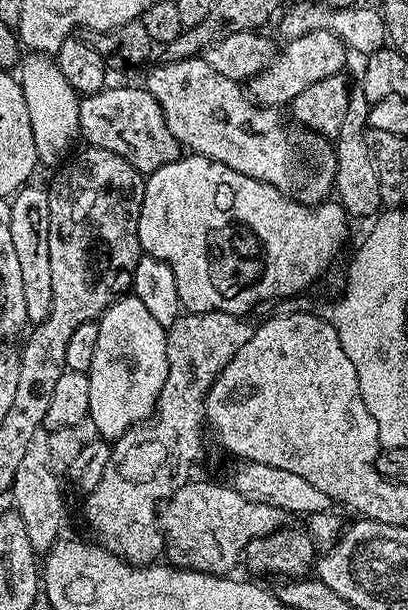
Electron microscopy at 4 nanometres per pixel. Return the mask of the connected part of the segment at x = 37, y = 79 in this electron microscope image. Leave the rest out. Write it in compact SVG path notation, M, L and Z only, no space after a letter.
M28 53L20 63L19 81L24 92L24 99L27 101L27 112L31 119L31 130L35 141L36 156L38 163L44 166L62 165L70 155L69 146L71 142L80 137L81 121L79 120L80 97L64 79L56 61L44 54Z

